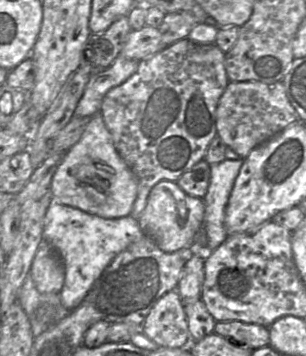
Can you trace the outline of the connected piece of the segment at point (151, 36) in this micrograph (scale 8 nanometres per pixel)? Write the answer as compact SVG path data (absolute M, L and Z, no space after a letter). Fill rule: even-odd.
M146 25L138 31L131 30L120 54L141 61L164 50L167 46L159 29Z

